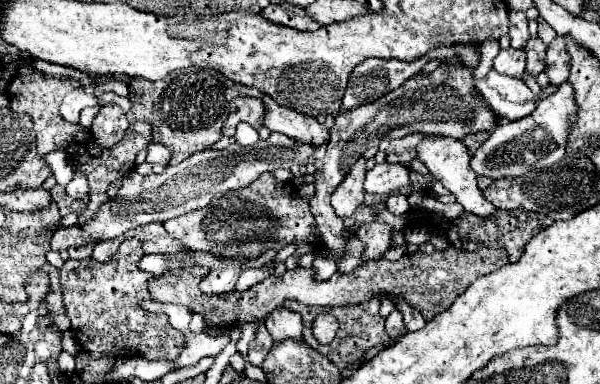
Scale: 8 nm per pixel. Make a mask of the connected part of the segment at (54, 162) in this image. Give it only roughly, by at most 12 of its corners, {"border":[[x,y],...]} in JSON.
{"border":[[62,150],[50,152],[50,164],[60,186],[72,180],[72,158]]}

